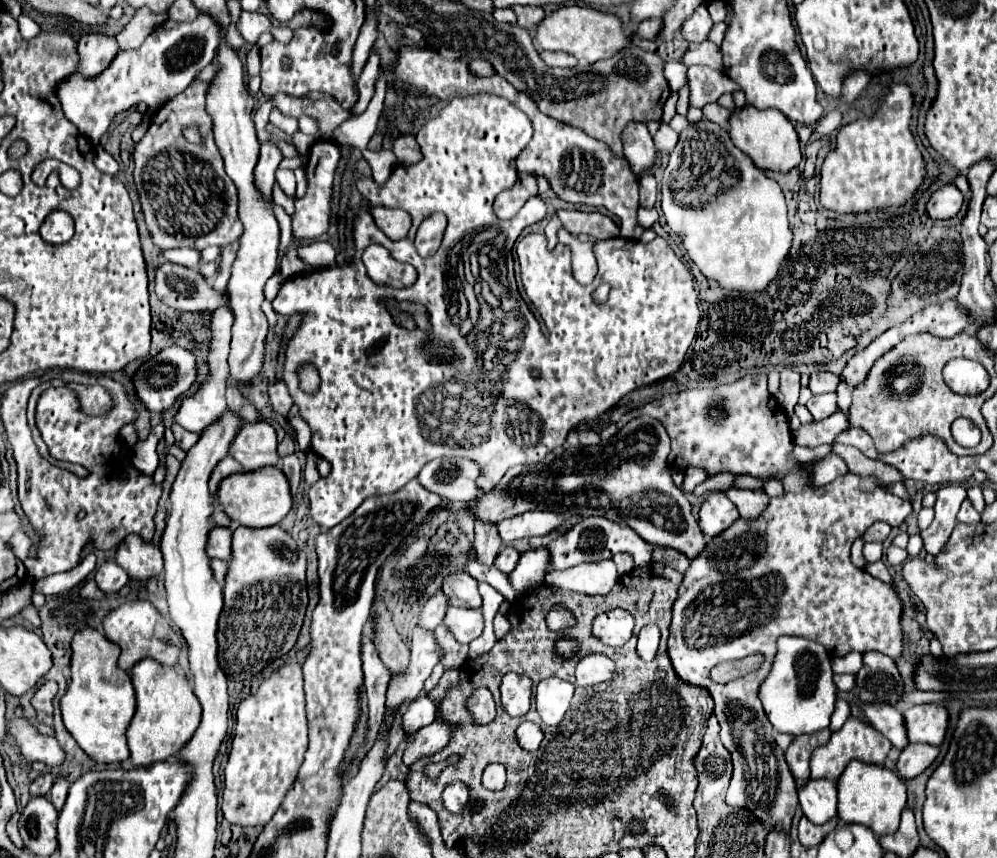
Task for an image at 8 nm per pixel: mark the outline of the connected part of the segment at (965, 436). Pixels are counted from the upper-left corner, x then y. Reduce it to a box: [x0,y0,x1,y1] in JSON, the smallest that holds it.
[951,419,980,447]

